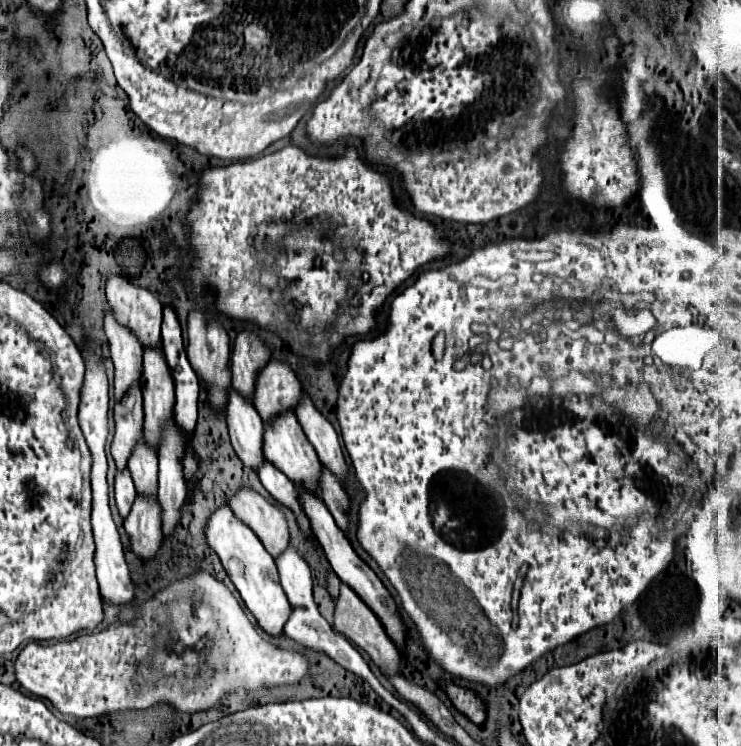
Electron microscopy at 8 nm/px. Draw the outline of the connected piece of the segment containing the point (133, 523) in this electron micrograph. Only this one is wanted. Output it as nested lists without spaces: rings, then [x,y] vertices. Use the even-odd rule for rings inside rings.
[[[137,493],[131,513],[125,519],[125,531],[131,537],[131,549],[141,559],[151,559],[163,539],[161,533],[161,505],[157,495]]]

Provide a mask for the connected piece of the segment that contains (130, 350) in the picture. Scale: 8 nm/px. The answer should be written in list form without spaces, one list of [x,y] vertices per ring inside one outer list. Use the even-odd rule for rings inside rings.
[[[105,307],[103,329],[107,335],[111,359],[115,365],[115,397],[121,399],[129,389],[129,385],[133,381],[139,381],[141,377],[143,345],[131,329],[117,323],[111,307]]]

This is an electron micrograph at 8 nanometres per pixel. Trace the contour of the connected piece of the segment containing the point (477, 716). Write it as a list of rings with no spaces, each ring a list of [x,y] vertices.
[[[445,685],[445,691],[449,693],[453,705],[465,713],[473,723],[481,725],[487,719],[487,710],[484,701],[476,692],[470,689],[461,689],[457,685]]]

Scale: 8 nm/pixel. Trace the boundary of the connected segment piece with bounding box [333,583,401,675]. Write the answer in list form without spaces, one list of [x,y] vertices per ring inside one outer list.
[[[349,585],[339,587],[339,597],[335,603],[335,615],[333,615],[333,629],[337,633],[341,633],[343,637],[347,637],[349,641],[353,641],[355,645],[359,645],[363,651],[369,653],[369,657],[373,659],[373,663],[381,669],[381,673],[389,673],[389,669],[397,669],[397,673],[401,673],[401,659],[399,659],[399,651],[393,645],[391,637],[387,635],[383,623],[379,621],[379,617],[365,605],[365,601],[361,597],[357,597],[357,593],[353,589],[349,589]]]

